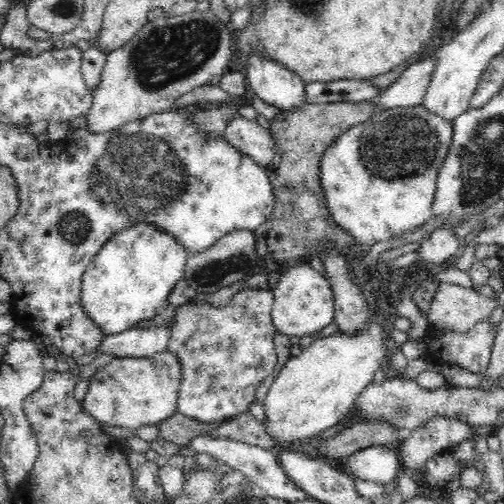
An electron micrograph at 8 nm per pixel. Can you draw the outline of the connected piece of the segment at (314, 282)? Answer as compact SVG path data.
M295 264L280 272L276 288L271 289L274 295L271 315L274 328L289 337L304 336L321 331L334 321L335 300L332 287L326 277L309 264Z

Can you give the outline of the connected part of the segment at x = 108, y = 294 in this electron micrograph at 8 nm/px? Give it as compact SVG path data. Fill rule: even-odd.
M146 221L113 234L84 272L82 305L88 318L100 327L104 336L132 329L134 324L150 320L156 314L168 318L175 310L168 304L168 295L183 278L189 255L176 238Z

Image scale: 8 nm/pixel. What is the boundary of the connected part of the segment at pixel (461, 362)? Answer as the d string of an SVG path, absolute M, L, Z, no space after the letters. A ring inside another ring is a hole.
M490 318L476 322L472 330L462 334L448 330L434 330L427 334L425 359L434 363L444 363L449 366L460 367L477 375L488 370L490 366L491 350L495 341L497 329L492 329Z

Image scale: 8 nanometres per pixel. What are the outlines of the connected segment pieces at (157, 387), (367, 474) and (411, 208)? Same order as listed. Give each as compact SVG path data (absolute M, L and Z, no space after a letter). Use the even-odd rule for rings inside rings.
M170 349L151 357L114 357L89 378L83 410L101 424L133 431L140 426L158 425L177 413L181 381L181 363Z
M386 445L370 446L353 453L341 464L350 476L385 486L398 476L403 467L399 457Z
M418 105L415 107L395 108L395 109L377 109L377 111L360 124L351 126L348 130L344 131L344 134L337 136L325 150L322 157L320 171L321 171L321 187L323 188L326 204L328 205L329 213L332 214L333 221L343 228L346 232L349 232L355 241L360 244L373 245L376 242L384 242L392 236L400 237L410 230L416 230L418 226L424 224L427 220L430 220L431 210L433 209L433 202L435 201L435 190L438 173L442 169L444 160L451 147L453 138L453 122L448 121L434 113L431 113L424 107L424 105Z

